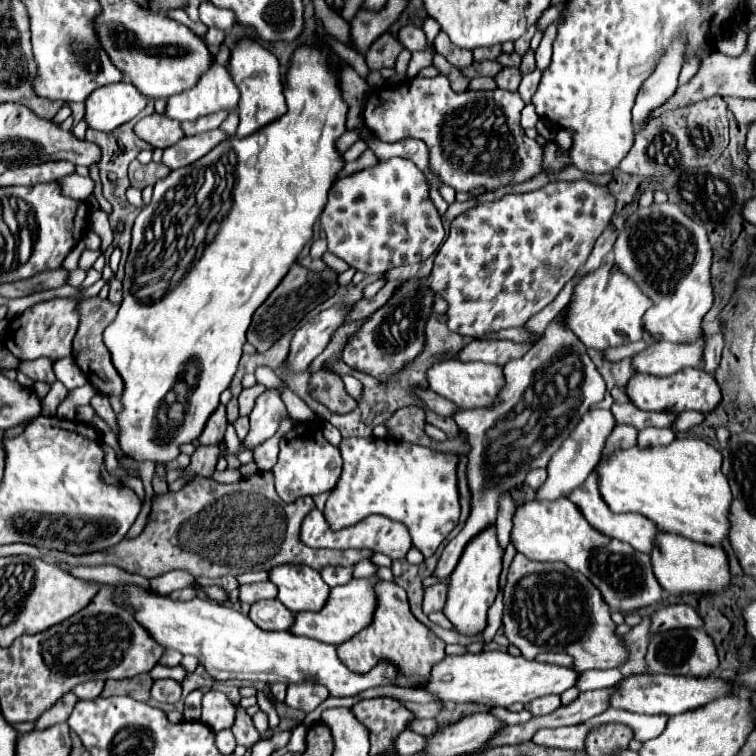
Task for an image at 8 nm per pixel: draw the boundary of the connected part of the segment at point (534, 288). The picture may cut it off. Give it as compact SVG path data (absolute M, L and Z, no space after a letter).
M587 179L549 183L529 193L509 193L497 201L481 203L453 219L447 239L435 255L435 265L429 275L431 289L447 303L447 327L469 337L499 333L509 327L521 327L531 315L541 311L555 299L577 267L591 253L591 243L603 233L611 221L615 199L607 187L599 187Z

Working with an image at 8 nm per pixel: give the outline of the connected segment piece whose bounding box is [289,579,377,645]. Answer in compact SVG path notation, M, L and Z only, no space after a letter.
M353 579L351 583L343 587L333 587L329 593L327 603L321 611L299 611L295 613L295 623L291 625L293 635L305 635L323 643L339 645L347 641L351 635L359 633L367 623L373 619L375 611L375 591L373 591L373 579Z

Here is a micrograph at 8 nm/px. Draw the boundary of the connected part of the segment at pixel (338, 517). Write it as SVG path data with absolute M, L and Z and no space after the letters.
M349 437L343 439L339 445L341 457L343 457L343 471L337 481L337 485L331 489L329 499L325 503L325 515L331 527L347 527L357 523L357 519L363 519L371 513L385 515L393 521L403 523L409 529L413 547L417 547L425 559L435 555L441 541L453 531L459 519L459 487L457 487L457 465L459 457L455 453L441 453L433 451L429 447L403 443L399 439L377 439L377 437Z

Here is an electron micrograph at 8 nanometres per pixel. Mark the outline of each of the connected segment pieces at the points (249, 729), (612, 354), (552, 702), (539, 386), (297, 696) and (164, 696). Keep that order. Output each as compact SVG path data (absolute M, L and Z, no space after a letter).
M235 705L235 709L237 709L237 713L235 713L235 723L233 723L231 731L233 731L235 739L237 739L237 745L249 747L249 745L253 745L253 743L259 741L259 733L253 727L253 721L247 715L247 711L241 705Z
M641 339L637 343L629 343L629 345L621 345L621 347L615 347L615 349L607 349L605 357L609 361L619 361L623 357L631 357L635 351L645 351L645 347L649 347L649 343Z
M545 695L545 697L537 697L531 703L527 703L527 711L531 711L533 715L547 715L551 711L555 711L555 707L561 705L559 695Z
M565 309L549 323L543 337L529 349L527 355L507 363L507 385L499 393L495 407L483 411L455 411L451 415L471 445L469 451L469 487L471 515L465 527L453 537L437 561L433 577L445 579L453 573L465 545L483 527L495 523L497 497L509 491L511 485L523 483L525 475L535 467L547 467L551 455L561 447L565 437L577 427L581 417L593 403L603 401L607 387L581 339L567 327Z
M289 687L285 705L299 711L315 711L327 697L329 695L323 687Z
M157 679L151 687L151 699L159 703L175 703L181 697L181 683L175 679Z

